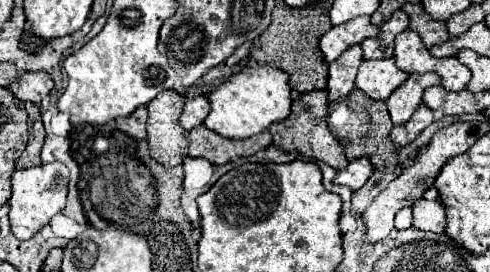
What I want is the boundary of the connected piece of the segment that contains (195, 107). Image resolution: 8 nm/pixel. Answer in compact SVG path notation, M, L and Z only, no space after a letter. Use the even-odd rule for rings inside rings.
M206 96L188 98L184 104L184 110L182 110L182 116L180 116L180 126L184 130L192 130L204 122L208 112L210 112L210 104L208 104Z

